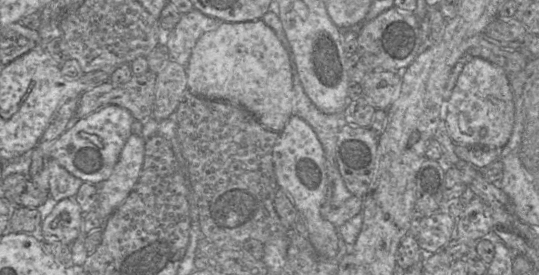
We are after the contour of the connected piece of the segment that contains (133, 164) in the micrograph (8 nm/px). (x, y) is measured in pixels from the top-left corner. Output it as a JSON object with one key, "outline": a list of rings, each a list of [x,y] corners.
{"outline":[[[132,133],[110,177],[96,185],[103,219],[114,213],[137,184],[144,163],[145,142],[142,135]]]}

